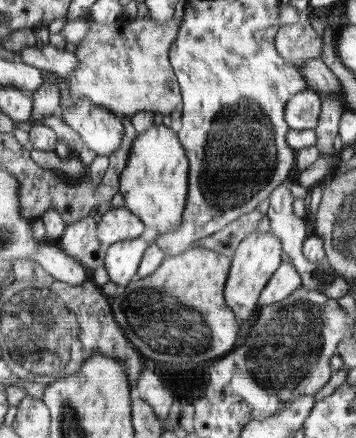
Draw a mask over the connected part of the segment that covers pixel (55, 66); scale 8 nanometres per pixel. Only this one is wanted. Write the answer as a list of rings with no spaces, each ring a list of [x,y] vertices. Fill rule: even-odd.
[[[50,44],[44,45],[42,49],[38,49],[37,46],[26,46],[16,53],[16,60],[32,65],[36,69],[52,70],[60,78],[68,77],[68,74],[78,66],[76,53]]]

